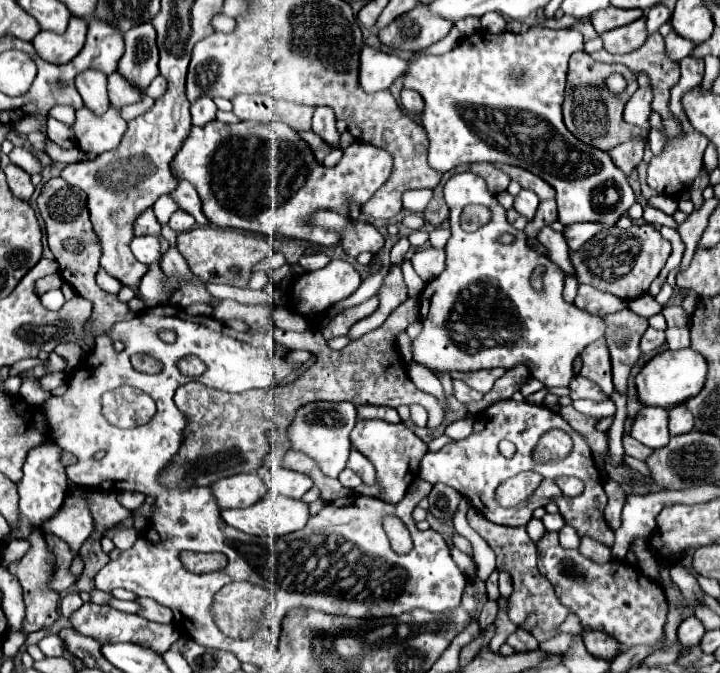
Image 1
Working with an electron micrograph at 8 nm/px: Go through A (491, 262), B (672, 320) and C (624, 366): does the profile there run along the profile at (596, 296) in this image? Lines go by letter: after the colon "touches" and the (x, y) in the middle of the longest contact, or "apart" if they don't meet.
A: touches (586, 311)
B: apart
C: touches (614, 312)

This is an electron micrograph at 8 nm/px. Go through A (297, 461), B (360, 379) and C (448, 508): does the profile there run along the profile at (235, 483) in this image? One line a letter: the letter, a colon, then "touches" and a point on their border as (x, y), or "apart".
A: apart
B: touches (232, 475)
C: apart

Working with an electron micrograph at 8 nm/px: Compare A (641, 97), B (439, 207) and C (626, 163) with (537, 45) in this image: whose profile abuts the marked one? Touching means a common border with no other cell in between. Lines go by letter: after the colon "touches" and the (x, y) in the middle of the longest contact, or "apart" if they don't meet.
A: apart
B: touches (457, 166)
C: touches (616, 165)

